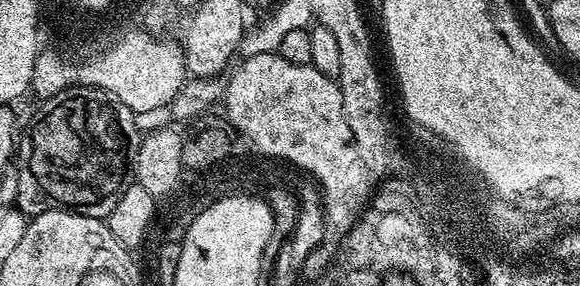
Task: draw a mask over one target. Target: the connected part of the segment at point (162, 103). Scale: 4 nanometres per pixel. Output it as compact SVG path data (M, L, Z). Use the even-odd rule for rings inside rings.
M133 32L129 37L121 36L115 45L97 52L95 57L91 57L90 63L82 64L77 70L64 65L60 53L49 58L36 57L31 96L42 101L53 90L73 80L76 85L101 89L108 96L130 107L137 115L152 113L155 109L167 110L186 80L183 48L172 39L157 39L148 33Z

